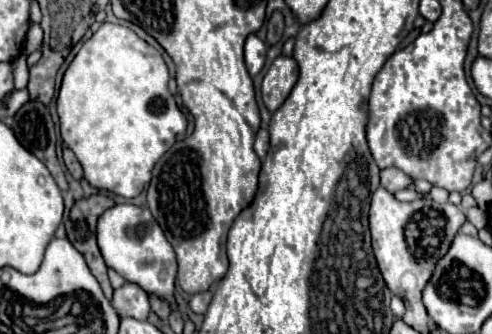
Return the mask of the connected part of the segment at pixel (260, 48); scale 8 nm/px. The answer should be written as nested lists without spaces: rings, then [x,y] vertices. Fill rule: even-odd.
[[[250,35],[244,45],[244,61],[248,73],[256,75],[264,67],[264,59],[266,59],[266,45],[256,35]]]

